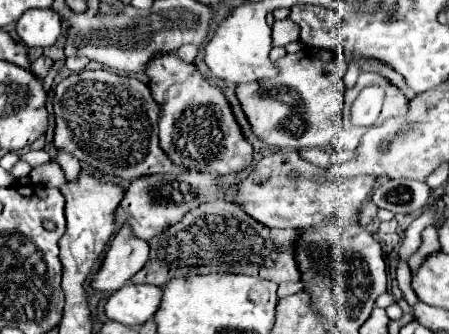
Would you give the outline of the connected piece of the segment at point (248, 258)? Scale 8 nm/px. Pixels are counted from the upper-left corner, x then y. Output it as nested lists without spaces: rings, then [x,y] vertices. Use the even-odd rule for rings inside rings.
[[[232,201],[206,203],[186,213],[182,221],[150,241],[150,261],[130,281],[160,287],[170,277],[206,273],[244,273],[274,283],[298,281],[300,275],[294,263],[296,237],[298,231],[280,231],[260,225]]]

